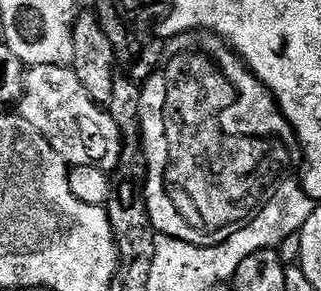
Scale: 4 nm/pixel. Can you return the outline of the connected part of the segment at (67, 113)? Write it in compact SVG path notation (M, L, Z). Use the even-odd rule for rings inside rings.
M64 64L32 66L25 73L25 90L19 101L19 114L70 165L92 162L98 168L109 170L118 163L123 147L121 132L111 114L97 104L83 90L83 82Z

